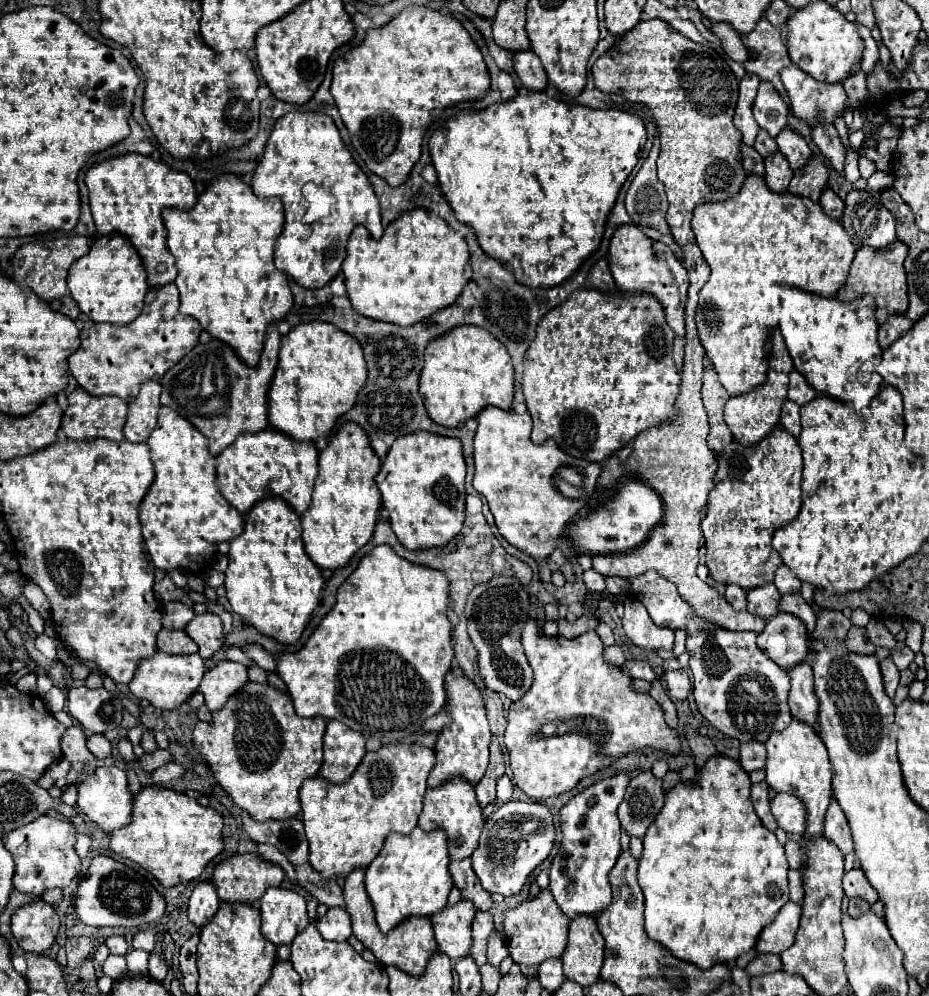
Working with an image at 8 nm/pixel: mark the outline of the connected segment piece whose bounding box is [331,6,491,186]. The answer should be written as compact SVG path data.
M409 6L409 10L403 10L387 26L369 30L359 48L349 50L345 60L335 62L331 94L339 108L341 120L349 130L351 144L363 158L365 166L389 186L399 186L409 178L421 156L423 136L435 120L431 114L459 102L481 100L485 98L489 86L491 78L487 66L469 32L449 14L425 10L425 6Z

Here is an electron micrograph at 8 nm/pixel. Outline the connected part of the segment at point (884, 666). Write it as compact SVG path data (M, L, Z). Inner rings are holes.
M885 658L881 662L881 674L883 674L883 686L885 686L885 692L889 698L895 696L895 690L899 686L899 670L897 666L893 666L893 660L891 658Z

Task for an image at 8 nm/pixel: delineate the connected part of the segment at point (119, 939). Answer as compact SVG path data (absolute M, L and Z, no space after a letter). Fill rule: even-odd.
M117 934L109 936L105 940L105 944L107 944L107 948L109 948L111 954L127 954L127 950L129 950L129 944L127 944L125 936L117 936Z

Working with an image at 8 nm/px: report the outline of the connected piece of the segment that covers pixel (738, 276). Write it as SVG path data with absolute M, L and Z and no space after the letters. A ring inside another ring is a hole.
M747 176L737 198L729 202L697 206L693 230L697 234L697 244L703 252L703 258L711 268L711 278L699 292L699 306L695 314L699 340L715 372L719 374L721 386L729 392L729 396L743 396L765 382L769 362L763 360L771 334L779 326L781 290L799 288L823 298L835 298L839 288L847 282L849 266L857 248L845 230L841 230L841 224L833 222L833 218L829 218L819 204L789 192L775 194L767 190L765 180L757 176Z

